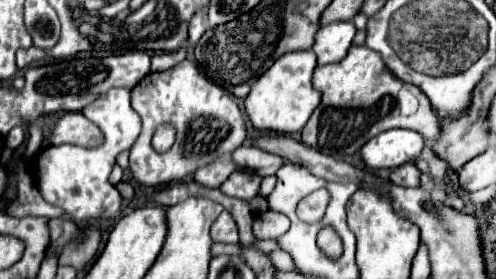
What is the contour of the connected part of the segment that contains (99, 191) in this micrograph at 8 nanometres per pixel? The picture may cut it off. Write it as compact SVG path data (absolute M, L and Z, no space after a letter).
M125 87L109 89L105 95L89 103L81 113L101 129L103 143L95 149L75 145L51 145L47 149L41 149L33 163L33 177L37 177L35 181L39 193L47 203L63 209L65 215L75 223L87 225L91 221L111 219L121 211L123 197L109 183L109 175L115 157L135 143L141 131L141 119L131 107L131 89Z

